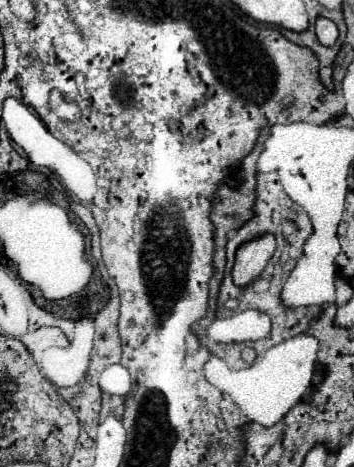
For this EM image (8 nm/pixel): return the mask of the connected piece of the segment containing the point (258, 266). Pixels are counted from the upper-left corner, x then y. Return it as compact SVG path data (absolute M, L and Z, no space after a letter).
M263 234L239 246L235 268L233 268L233 282L237 286L249 284L253 278L257 278L263 272L273 252L275 252L275 238L271 234Z

